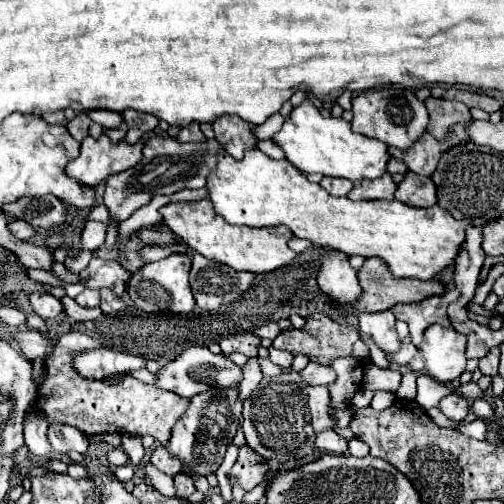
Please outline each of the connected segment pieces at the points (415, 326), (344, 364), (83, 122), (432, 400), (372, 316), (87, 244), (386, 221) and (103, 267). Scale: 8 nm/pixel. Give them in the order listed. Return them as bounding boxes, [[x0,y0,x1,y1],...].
[[392,288,460,346],[328,356,364,410],[68,114,92,142],[416,374,456,410],[358,310,400,352],[80,220,106,250],[206,150,468,280],[84,256,130,296]]

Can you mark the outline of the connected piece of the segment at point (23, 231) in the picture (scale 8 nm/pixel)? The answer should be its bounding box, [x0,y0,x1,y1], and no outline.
[8,220,36,240]

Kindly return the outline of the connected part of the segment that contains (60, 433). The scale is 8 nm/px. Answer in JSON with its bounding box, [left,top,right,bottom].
[48,424,90,454]

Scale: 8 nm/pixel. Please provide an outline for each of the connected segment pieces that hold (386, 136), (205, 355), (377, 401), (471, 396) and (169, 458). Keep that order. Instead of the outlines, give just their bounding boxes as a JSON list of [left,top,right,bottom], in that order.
[[352,86,428,150],[156,346,242,398],[372,390,394,410],[458,382,486,400],[150,446,182,476]]

